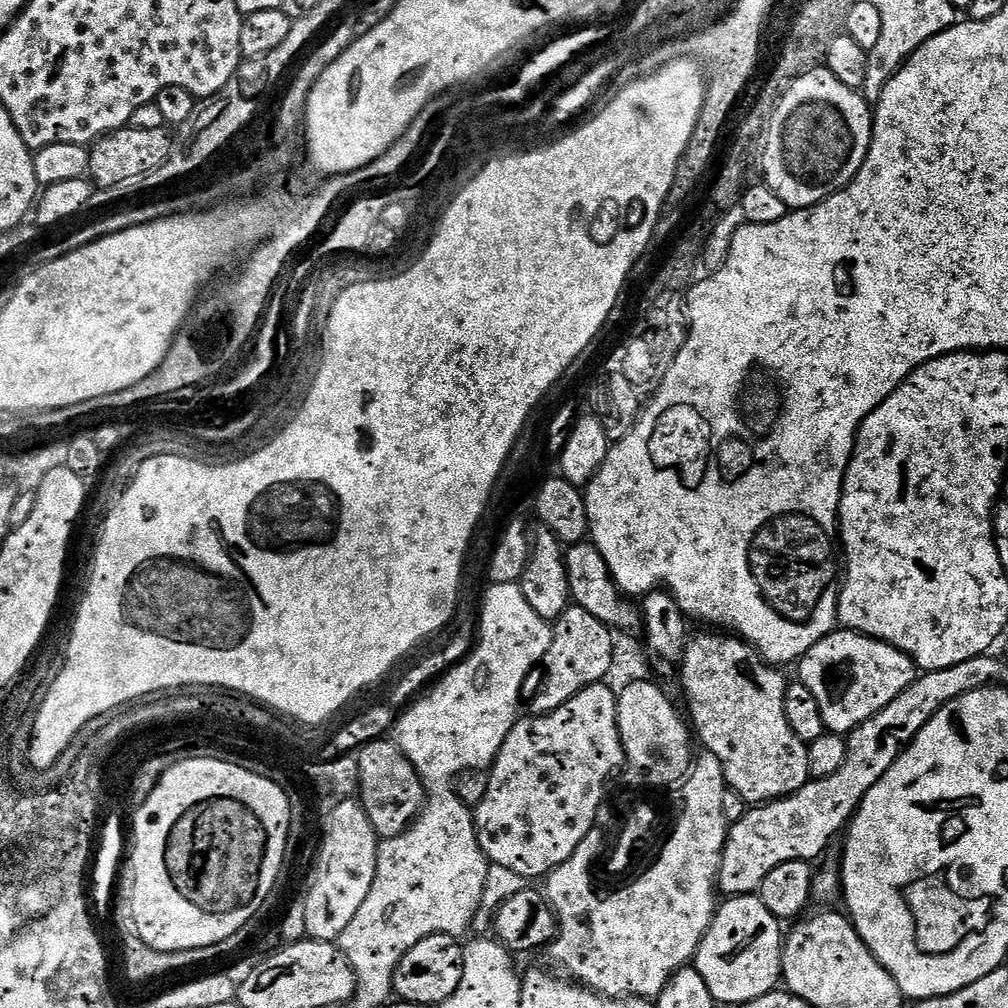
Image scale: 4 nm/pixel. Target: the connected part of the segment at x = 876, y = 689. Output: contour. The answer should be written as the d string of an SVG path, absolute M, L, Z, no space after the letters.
M833 630L826 638L810 646L808 653L800 657L799 668L799 683L804 684L810 690L810 694L814 694L814 698L818 698L825 729L832 734L852 733L862 722L878 714L878 710L890 706L890 702L894 702L894 698L898 698L902 690L909 688L918 675L918 669L910 657L893 644L847 630Z

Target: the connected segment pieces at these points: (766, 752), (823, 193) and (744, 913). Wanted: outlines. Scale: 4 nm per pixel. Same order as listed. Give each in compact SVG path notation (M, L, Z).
M704 630L701 636L693 635L689 639L688 644L684 648L684 658L678 668L678 676L680 672L680 680L684 683L684 692L688 695L688 706L692 710L691 723L694 725L695 733L704 742L703 747L707 751L712 752L724 764L724 781L728 783L731 791L737 792L744 799L748 806L759 806L762 804L770 804L774 800L780 800L784 796L792 796L798 790L802 790L802 786L807 784L810 777L808 774L808 744L798 738L798 734L794 734L794 730L790 726L790 722L786 718L786 694L788 693L789 681L784 680L784 676L779 667L773 666L767 660L761 658L759 652L752 647L751 644L744 643L743 640L732 634L720 634L724 636L715 636L715 631Z
M821 66L810 70L810 74L802 74L802 78L794 81L790 90L775 101L772 109L762 153L763 183L768 184L782 202L786 202L789 210L813 208L848 187L868 157L868 148L872 145L873 115L873 109L863 95L857 89L838 82L827 67Z
M759 895L733 896L719 905L716 916L712 919L712 925L709 926L696 951L694 961L698 974L702 974L702 982L710 986L710 994L716 999L717 1005L743 1006L754 998L762 998L762 994L777 991L782 980L782 932L780 936L780 928L782 928L781 921L777 920L774 914L770 914L770 910L766 910Z

